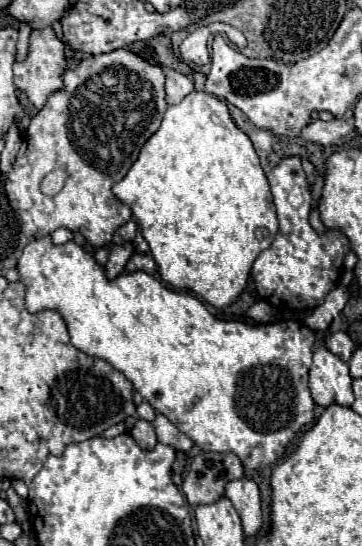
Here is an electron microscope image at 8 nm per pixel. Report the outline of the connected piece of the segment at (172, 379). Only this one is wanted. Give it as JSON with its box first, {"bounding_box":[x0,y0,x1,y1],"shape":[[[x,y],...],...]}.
{"bounding_box":[17,237,315,469],"shape":[[[39,237],[23,249],[17,267],[21,281],[27,285],[27,311],[59,311],[69,327],[71,343],[77,349],[125,373],[143,399],[173,421],[173,425],[203,451],[235,453],[247,469],[267,469],[283,457],[297,431],[315,419],[315,403],[307,385],[307,339],[311,365],[315,333],[303,323],[293,319],[265,325],[221,321],[213,317],[195,295],[177,293],[143,271],[121,273],[117,279],[109,281],[103,267],[73,241],[53,245],[51,237]]]}

